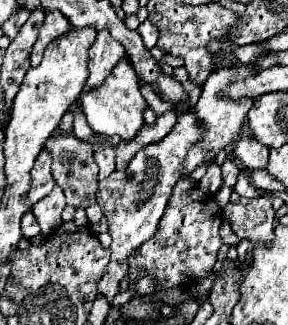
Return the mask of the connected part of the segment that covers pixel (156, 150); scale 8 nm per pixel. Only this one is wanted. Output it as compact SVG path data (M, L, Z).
M249 63L213 71L205 81L205 85L201 87L201 97L195 103L195 113L179 115L175 129L171 129L171 133L163 141L143 147L131 159L127 169L123 171L115 169L115 173L99 181L97 203L103 209L103 215L107 217L109 235L113 239L111 261L107 265L103 279L99 281L99 293L105 295L109 303L117 295L121 279L127 275L131 253L137 251L157 231L159 219L171 195L171 187L175 185L179 175L191 173L205 159L209 159L209 163L215 161L217 151L225 149L229 143L233 143L239 137L241 125L249 109L253 107L255 97L243 97L243 101L231 101L231 97L223 97L221 91L235 81L243 81L243 77L255 75L257 71L259 69Z

